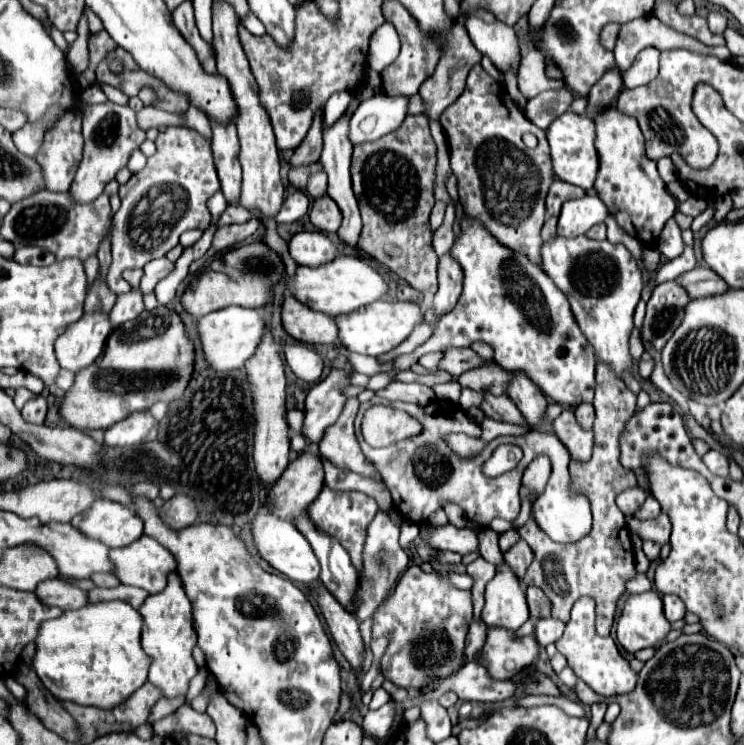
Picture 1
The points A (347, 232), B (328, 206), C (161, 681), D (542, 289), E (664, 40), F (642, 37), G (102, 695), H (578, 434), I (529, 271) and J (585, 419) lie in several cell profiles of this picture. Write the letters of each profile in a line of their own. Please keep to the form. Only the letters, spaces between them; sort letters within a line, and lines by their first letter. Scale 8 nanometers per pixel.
A
B
C
D I
E F
G
H
J

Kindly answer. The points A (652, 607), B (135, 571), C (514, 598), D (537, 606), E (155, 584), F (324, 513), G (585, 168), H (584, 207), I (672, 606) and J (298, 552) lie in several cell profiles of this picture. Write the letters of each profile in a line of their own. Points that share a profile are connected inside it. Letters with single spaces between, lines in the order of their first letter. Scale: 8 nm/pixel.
A
B E
C
D
F
G
H
I
J

